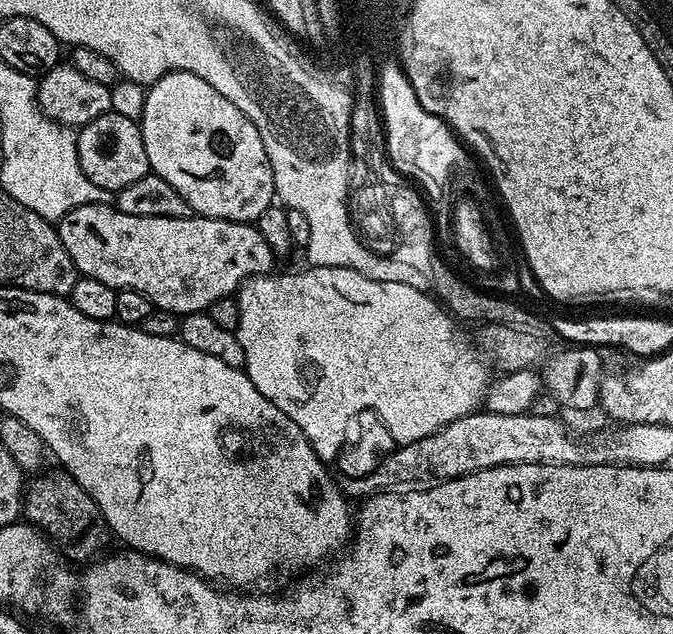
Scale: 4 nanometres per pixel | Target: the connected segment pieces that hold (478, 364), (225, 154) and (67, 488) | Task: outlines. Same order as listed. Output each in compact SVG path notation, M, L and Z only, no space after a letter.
M304 266L301 272L276 275L249 276L235 293L240 315L235 333L238 342L242 342L244 351L243 369L248 373L250 382L254 382L258 394L274 402L274 406L278 406L278 410L282 410L282 414L286 414L286 418L290 418L290 422L294 422L294 426L298 426L298 430L306 434L314 454L318 454L320 460L332 462L339 457L346 444L344 435L348 432L348 420L354 419L359 412L377 412L380 415L379 423L388 431L388 437L397 445L401 445L418 442L442 430L450 422L469 416L485 403L490 383L489 365L478 355L473 341L468 341L460 333L461 325L425 289L406 286L406 282L378 282L374 278L366 278L366 274L358 274L358 270L349 268Z
M167 72L158 82L151 84L147 94L144 113L138 123L149 169L166 178L166 182L186 198L195 215L243 224L259 221L265 210L273 207L276 187L258 126L254 126L254 122L250 122L230 98L222 98L210 82L202 82L202 78L193 72Z
M63 470L55 471L37 475L33 479L37 480L25 487L23 515L27 523L39 528L49 541L57 545L68 544L68 552L74 559L91 561L107 549L104 547L110 541L106 518L102 510L98 510L94 498L90 498L90 494L86 494L86 490L82 490L72 476Z

